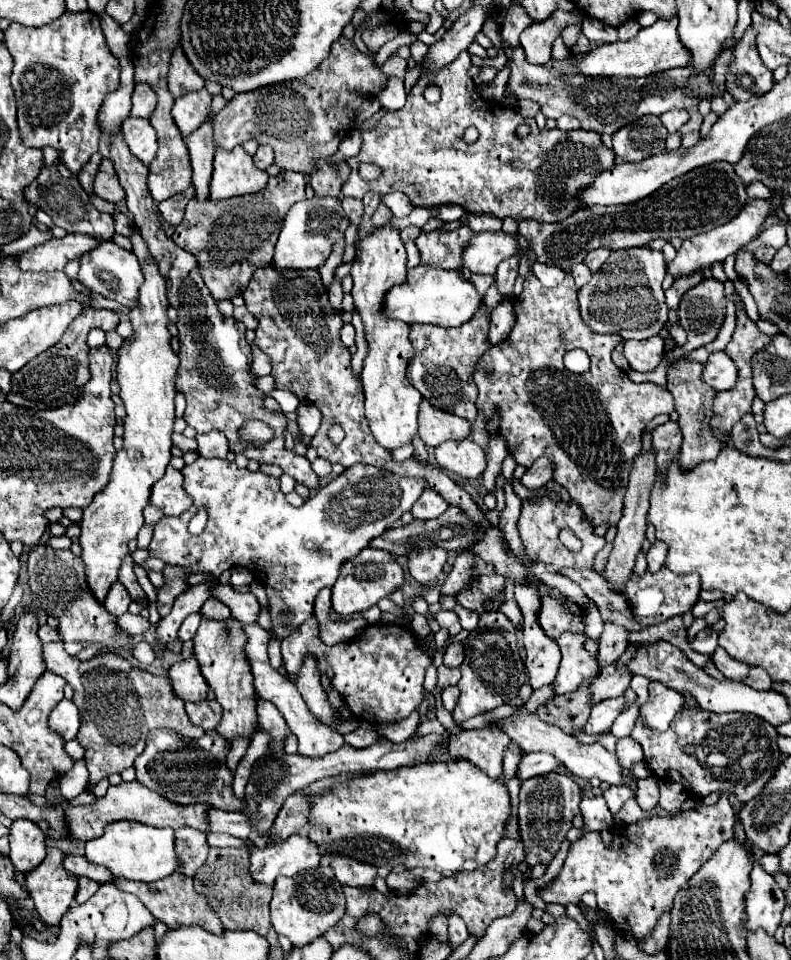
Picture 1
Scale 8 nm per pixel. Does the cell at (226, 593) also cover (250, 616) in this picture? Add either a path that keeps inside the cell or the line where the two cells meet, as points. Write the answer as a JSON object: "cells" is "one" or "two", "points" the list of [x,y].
{"cells":"one","points":[[241,603]]}

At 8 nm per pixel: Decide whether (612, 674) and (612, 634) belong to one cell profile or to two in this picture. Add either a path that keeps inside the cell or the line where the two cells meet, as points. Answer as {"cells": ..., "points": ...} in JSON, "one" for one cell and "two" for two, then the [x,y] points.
{"cells":"two","points":[[602,670],[607,665],[610,665],[617,661],[617,659],[619,659],[621,655],[628,653]]}

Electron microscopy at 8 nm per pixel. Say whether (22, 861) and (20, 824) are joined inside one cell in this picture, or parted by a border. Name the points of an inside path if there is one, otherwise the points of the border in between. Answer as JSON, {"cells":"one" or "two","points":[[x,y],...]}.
{"cells":"one","points":[[18,863]]}

